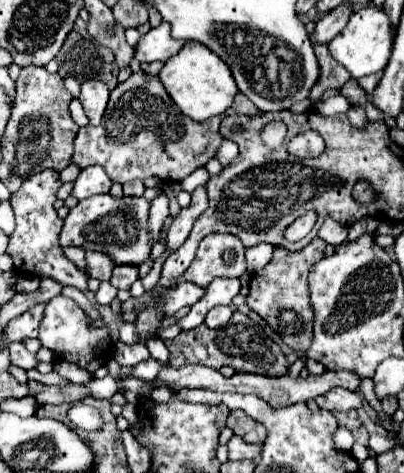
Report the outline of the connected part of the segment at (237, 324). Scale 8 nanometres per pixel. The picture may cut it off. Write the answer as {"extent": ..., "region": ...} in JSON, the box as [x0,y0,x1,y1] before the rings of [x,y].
{"extent":[167,311,289,377],"region":[[[235,311],[231,321],[227,323],[227,327],[221,329],[209,329],[205,323],[189,329],[189,331],[181,331],[173,341],[167,341],[167,349],[169,349],[169,365],[171,367],[183,367],[183,365],[205,365],[211,369],[221,369],[221,367],[233,367],[237,373],[255,373],[255,375],[267,375],[267,377],[283,377],[289,373],[289,359],[285,357],[285,353],[279,349],[279,345],[263,335],[259,335],[255,331],[255,327],[251,327],[249,317]]]}

